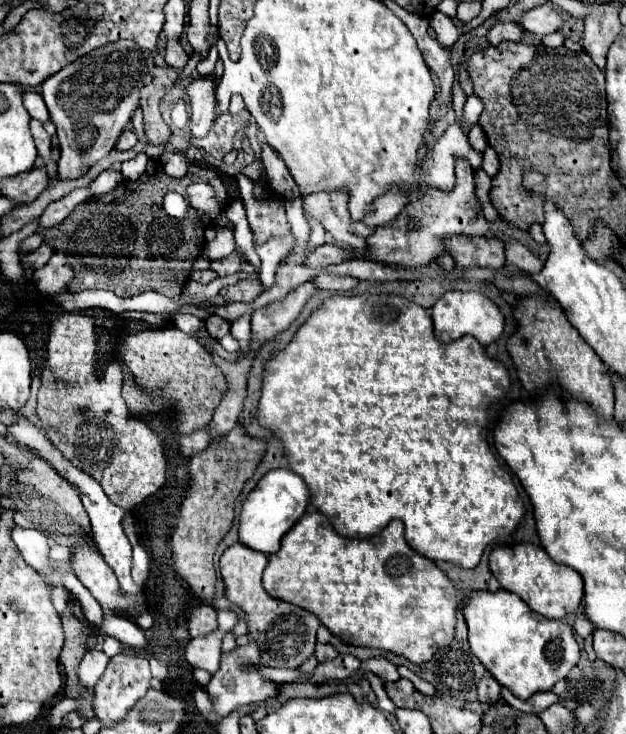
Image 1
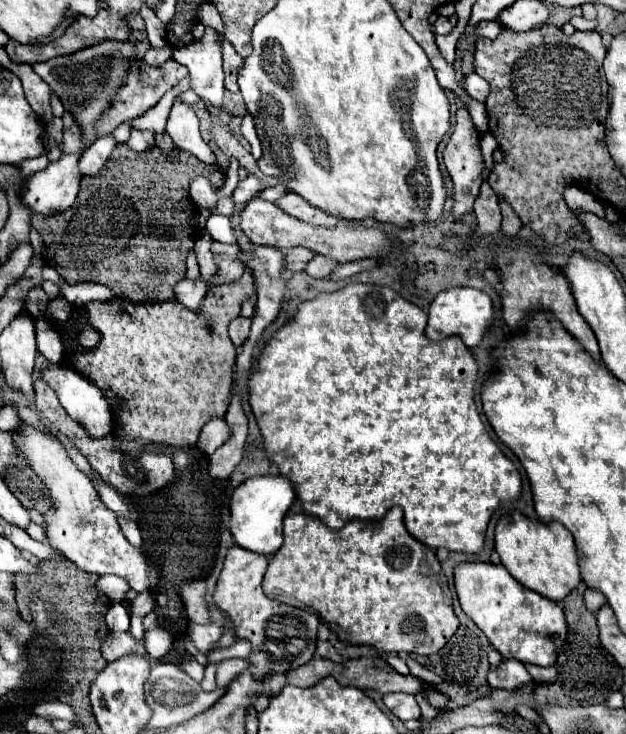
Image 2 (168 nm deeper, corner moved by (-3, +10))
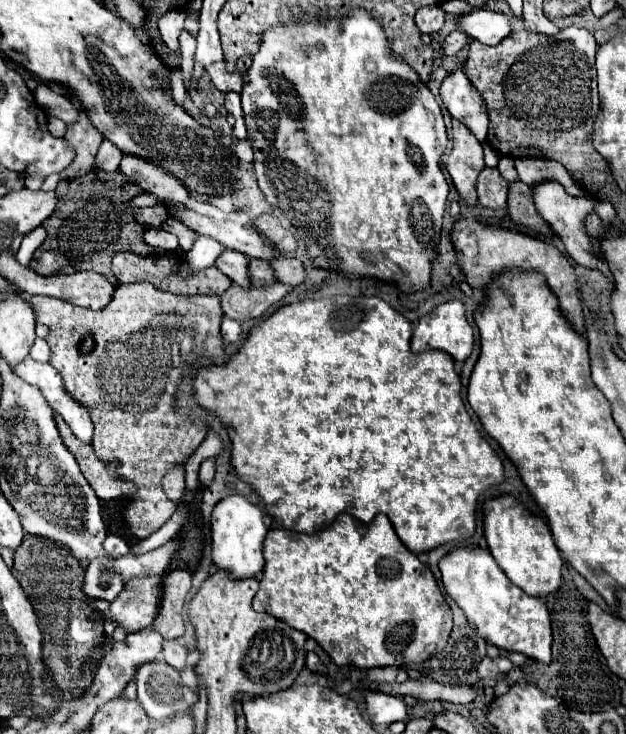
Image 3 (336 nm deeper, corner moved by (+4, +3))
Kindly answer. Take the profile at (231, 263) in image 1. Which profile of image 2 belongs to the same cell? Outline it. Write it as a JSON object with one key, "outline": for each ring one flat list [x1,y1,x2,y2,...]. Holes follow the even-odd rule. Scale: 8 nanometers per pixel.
{"outline":[[216,254,216,256,214,256,214,262,216,262,216,266,218,266,218,272,216,272,216,276,210,280,212,286,230,284,230,282,240,280,240,276,242,276,242,272,244,272,244,266,242,266,238,260,234,260,234,258,226,256,226,254]]}

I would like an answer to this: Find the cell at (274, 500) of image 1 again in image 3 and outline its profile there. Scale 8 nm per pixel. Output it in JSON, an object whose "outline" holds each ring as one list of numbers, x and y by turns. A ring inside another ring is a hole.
{"outline":[[229,495,219,501,213,509,211,519,211,541,213,541,213,563,219,569,227,569,233,577,253,577,257,575,263,565,263,541,267,537,265,525,265,511,259,503,251,503,243,495]]}

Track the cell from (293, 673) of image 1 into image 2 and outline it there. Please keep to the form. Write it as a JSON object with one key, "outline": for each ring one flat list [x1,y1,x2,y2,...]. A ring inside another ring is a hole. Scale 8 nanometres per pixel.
{"outline":[[232,658,221,661,216,671,217,687,226,688,242,670,249,666,250,663,246,659]]}

